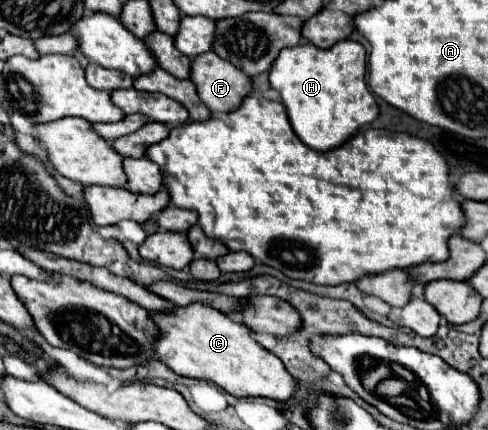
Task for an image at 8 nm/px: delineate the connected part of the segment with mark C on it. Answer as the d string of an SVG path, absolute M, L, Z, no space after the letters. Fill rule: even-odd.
M202 304L174 308L170 314L152 314L152 318L160 328L156 354L176 374L214 382L236 398L262 396L288 402L298 392L298 380L276 354L252 338L252 330L244 326L244 322Z

